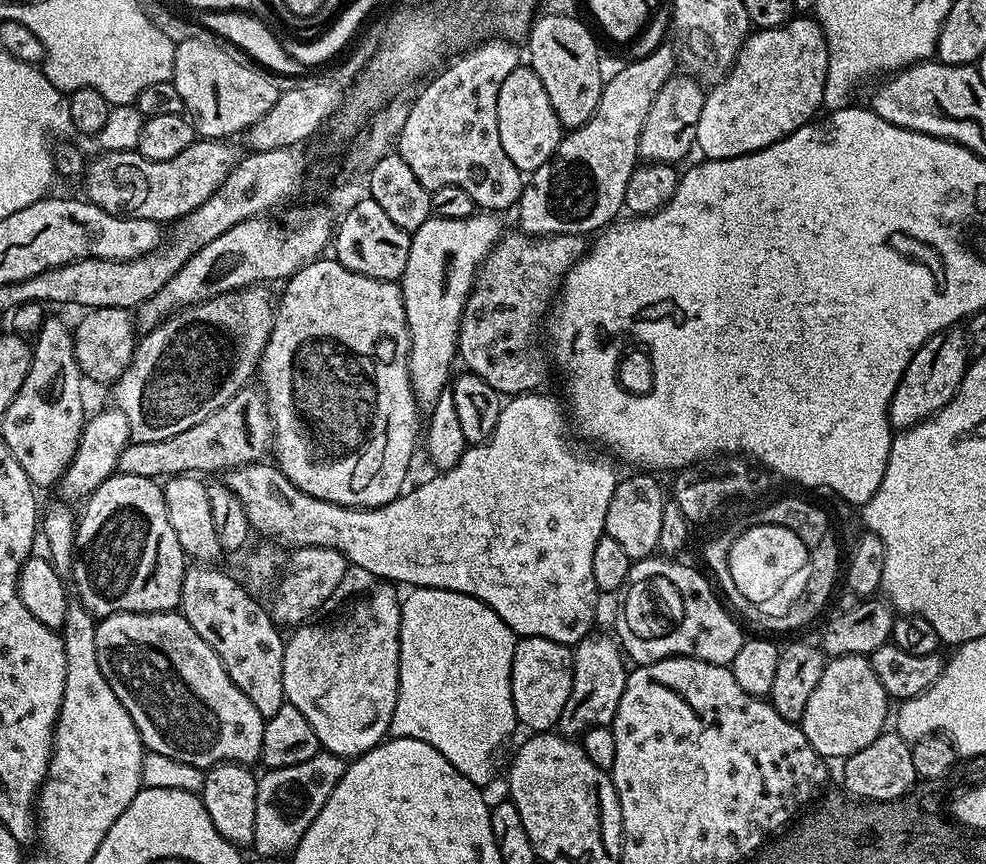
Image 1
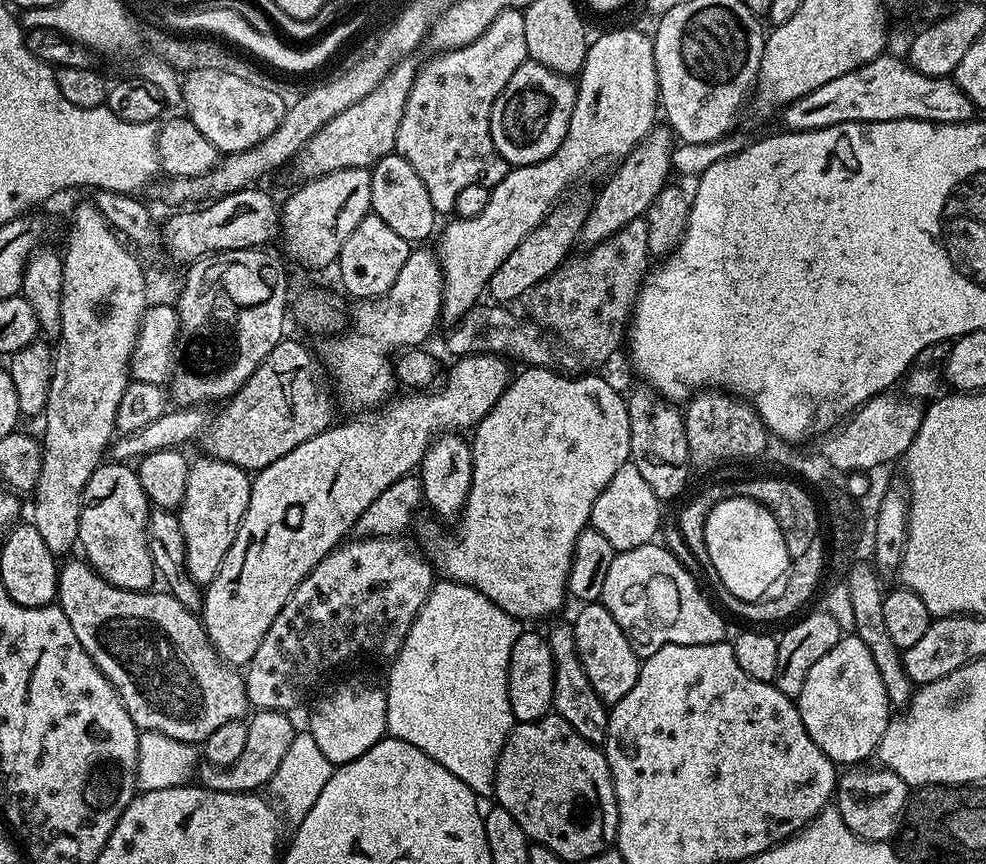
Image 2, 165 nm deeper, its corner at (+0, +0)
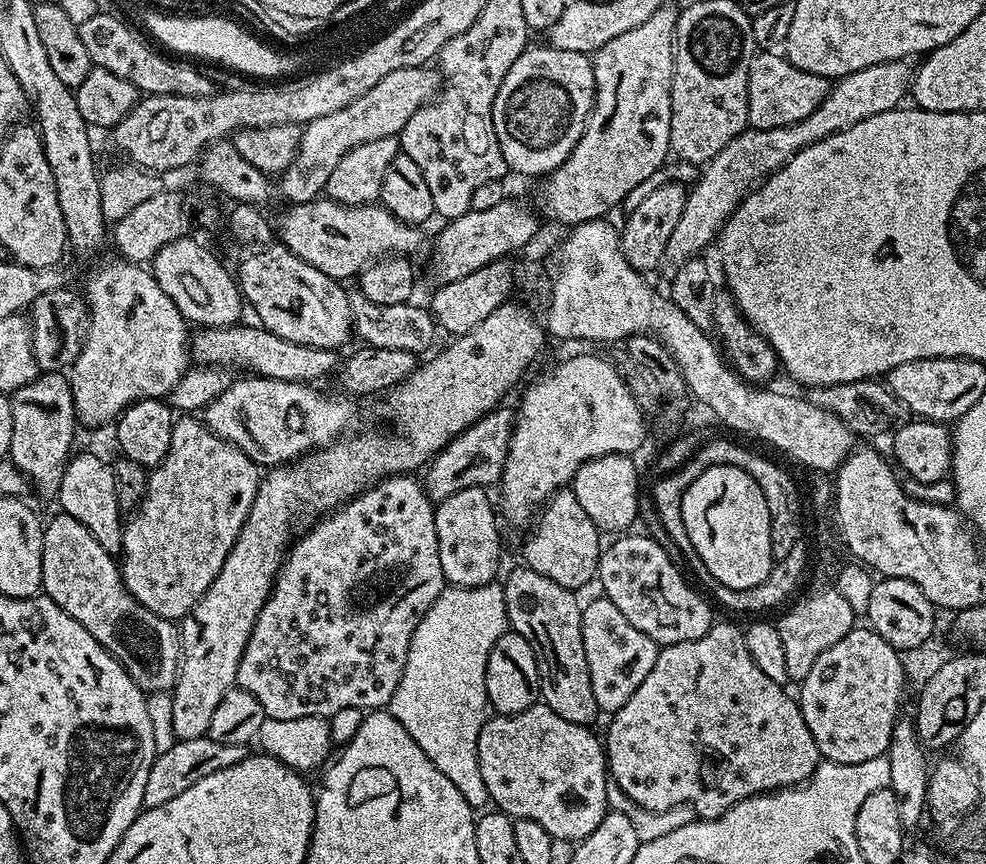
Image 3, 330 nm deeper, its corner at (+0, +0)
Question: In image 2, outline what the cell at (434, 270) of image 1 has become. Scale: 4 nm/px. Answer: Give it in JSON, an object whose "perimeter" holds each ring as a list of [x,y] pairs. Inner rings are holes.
{"perimeter":[[[616,28],[613,32],[604,32],[597,40],[593,39],[588,45],[588,53],[584,59],[584,65],[580,68],[578,73],[578,87],[576,89],[576,101],[574,102],[574,114],[570,114],[570,126],[566,130],[566,138],[562,138],[562,146],[558,146],[558,150],[554,150],[554,154],[550,154],[550,158],[542,158],[542,162],[534,162],[533,164],[522,164],[513,167],[507,174],[506,178],[502,178],[502,182],[491,185],[490,188],[490,202],[486,202],[486,210],[482,210],[482,214],[478,214],[478,218],[466,218],[461,220],[459,218],[453,219],[453,224],[448,224],[439,233],[440,241],[434,245],[436,259],[440,262],[440,272],[444,275],[444,289],[442,290],[442,302],[440,303],[441,317],[448,322],[457,322],[464,318],[468,311],[476,304],[481,303],[482,297],[485,295],[486,289],[494,270],[498,270],[498,266],[502,266],[502,262],[506,262],[506,258],[510,258],[510,254],[518,246],[518,242],[522,242],[522,238],[526,238],[526,234],[538,227],[541,222],[548,216],[561,199],[559,197],[567,190],[571,184],[576,184],[584,175],[587,174],[591,168],[599,166],[603,160],[612,160],[611,162],[619,162],[624,157],[629,156],[630,153],[640,145],[644,139],[647,138],[649,132],[652,131],[654,125],[658,120],[658,105],[660,103],[660,87],[658,86],[658,74],[656,73],[656,63],[654,62],[654,50],[652,49],[653,37],[648,36],[644,32],[639,32],[636,28]]]}

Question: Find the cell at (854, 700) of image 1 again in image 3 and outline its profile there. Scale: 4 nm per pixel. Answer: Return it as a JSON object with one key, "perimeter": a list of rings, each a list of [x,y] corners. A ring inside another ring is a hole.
{"perimeter":[[[867,626],[853,628],[842,642],[834,642],[818,662],[810,669],[810,674],[799,685],[798,703],[800,713],[814,734],[821,757],[839,764],[866,762],[866,758],[885,755],[892,731],[900,712],[900,699],[904,696],[904,664],[901,653],[890,646],[879,634]]]}

